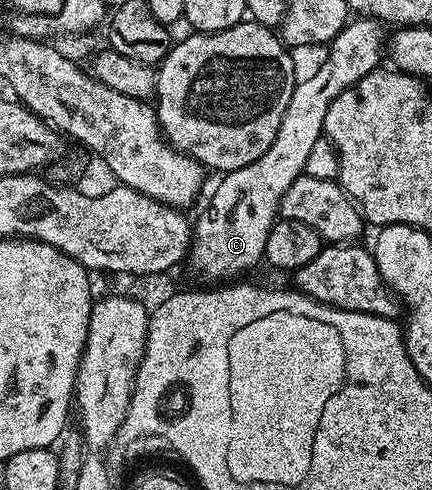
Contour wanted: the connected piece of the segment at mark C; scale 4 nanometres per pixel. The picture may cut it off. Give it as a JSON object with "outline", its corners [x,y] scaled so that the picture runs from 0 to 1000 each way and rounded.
{"outline":[[[822,35],[803,43],[801,55],[759,88],[752,104],[755,120],[729,139],[727,151],[692,165],[676,188],[676,204],[667,204],[667,220],[657,227],[657,245],[648,245],[648,269],[639,286],[630,286],[630,302],[602,318],[602,327],[583,327],[553,347],[535,347],[512,357],[514,373],[495,388],[477,431],[461,441],[458,453],[447,455],[444,484],[440,488],[440,514],[435,535],[442,535],[463,557],[477,567],[514,567],[505,571],[542,571],[549,559],[586,547],[595,535],[609,533],[620,498],[620,473],[634,463],[634,455],[648,437],[653,402],[667,384],[690,363],[699,361],[736,288],[750,282],[750,237],[759,237],[759,220],[769,220],[769,204],[787,196],[808,176],[819,176],[843,155],[859,151],[863,143],[877,141],[875,127],[889,118],[889,96],[898,86],[898,61],[887,47],[870,37]]]}

